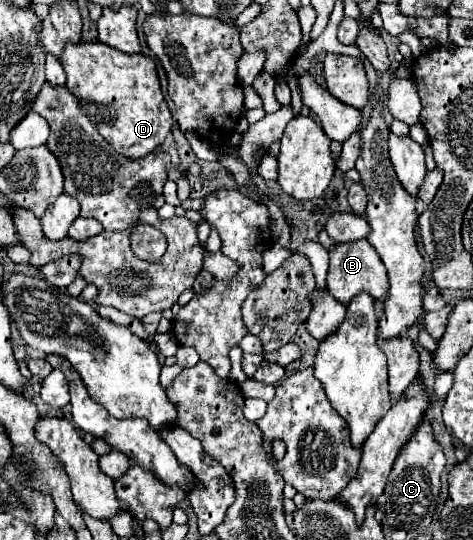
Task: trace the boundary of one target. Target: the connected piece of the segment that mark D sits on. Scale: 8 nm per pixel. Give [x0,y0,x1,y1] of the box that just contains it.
[60,41,172,159]

